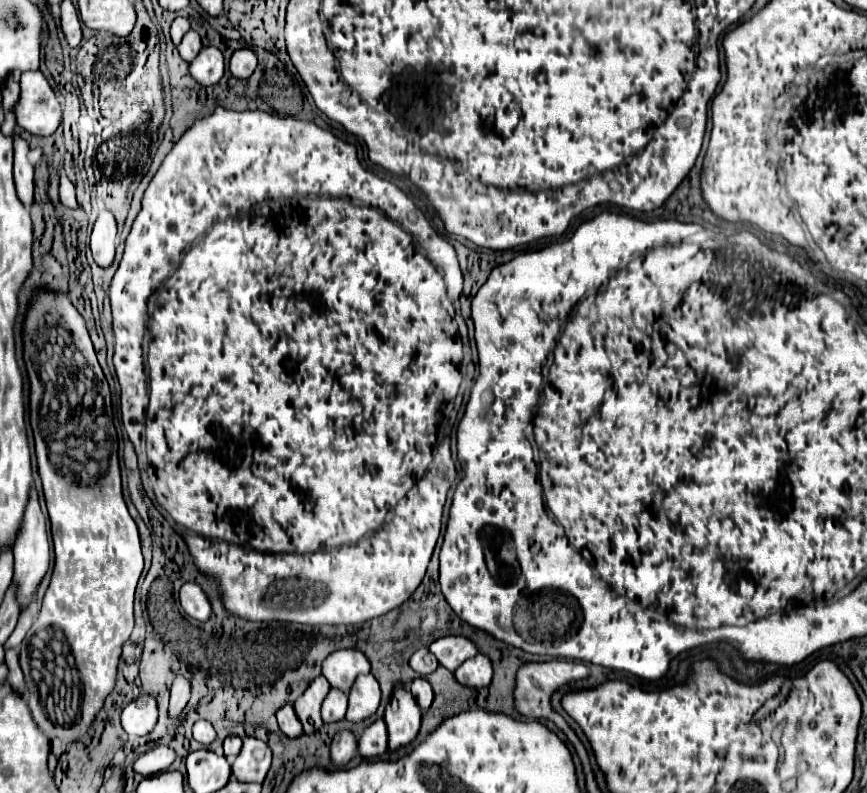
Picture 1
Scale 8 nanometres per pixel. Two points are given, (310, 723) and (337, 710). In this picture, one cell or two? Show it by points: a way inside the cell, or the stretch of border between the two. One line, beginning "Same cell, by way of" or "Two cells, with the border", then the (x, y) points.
Two cells, with the border (323, 724), (323, 719), (321, 716), (321, 706), (324, 702), (324, 699), (326, 698), (326, 695), (328, 695), (328, 691), (330, 691), (331, 687)

